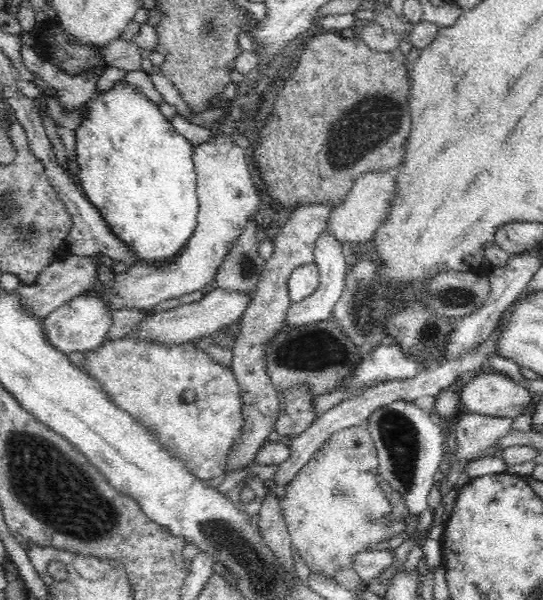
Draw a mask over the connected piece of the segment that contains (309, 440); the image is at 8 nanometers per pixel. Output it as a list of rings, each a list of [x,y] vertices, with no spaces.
[[[495,329],[492,334],[474,350],[461,354],[454,360],[442,361],[438,366],[432,369],[420,371],[414,377],[408,377],[400,380],[380,382],[380,384],[366,389],[361,395],[346,399],[341,403],[333,406],[331,409],[324,412],[316,421],[308,428],[302,431],[295,439],[292,440],[289,457],[277,465],[275,473],[269,483],[271,486],[287,486],[287,484],[308,464],[311,456],[328,440],[332,434],[341,431],[346,427],[360,426],[364,424],[371,415],[379,409],[384,409],[396,400],[414,401],[422,396],[436,397],[442,390],[446,390],[462,372],[479,372],[481,369],[487,368],[487,360],[490,356],[498,356],[498,329]]]

